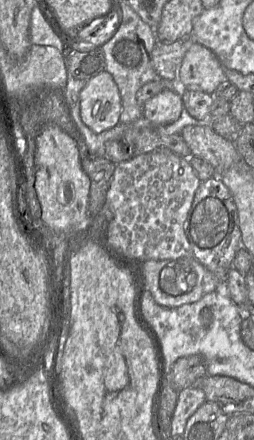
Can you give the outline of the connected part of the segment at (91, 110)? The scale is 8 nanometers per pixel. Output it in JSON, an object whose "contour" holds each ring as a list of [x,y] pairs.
{"contour":[[[102,71],[87,81],[80,92],[81,119],[93,132],[101,133],[120,121],[122,99],[113,76]]]}

